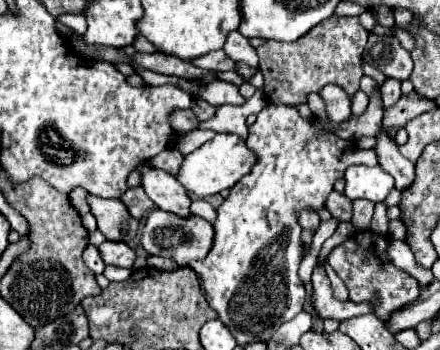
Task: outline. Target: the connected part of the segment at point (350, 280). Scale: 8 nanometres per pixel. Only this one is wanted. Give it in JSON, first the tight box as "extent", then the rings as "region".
{"extent":[327,229,421,321],"region":[[[367,229],[367,231],[353,233],[347,241],[337,245],[327,257],[327,263],[333,267],[333,271],[345,283],[345,287],[349,291],[349,299],[353,303],[363,303],[363,301],[371,303],[373,313],[381,321],[389,321],[389,317],[395,311],[399,311],[405,305],[409,305],[411,301],[419,299],[419,293],[421,293],[417,279],[413,279],[409,273],[405,273],[393,265],[393,261],[387,255],[387,247],[389,247],[389,237]]]}

